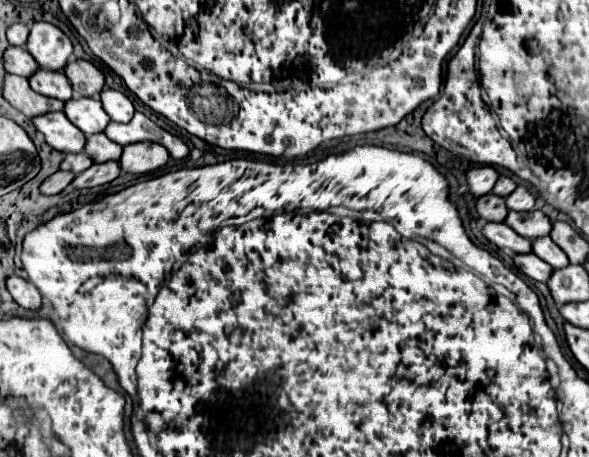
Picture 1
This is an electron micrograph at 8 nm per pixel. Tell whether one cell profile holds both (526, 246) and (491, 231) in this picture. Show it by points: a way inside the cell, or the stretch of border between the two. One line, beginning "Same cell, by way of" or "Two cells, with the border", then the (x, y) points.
Same cell, by way of (504, 242)

